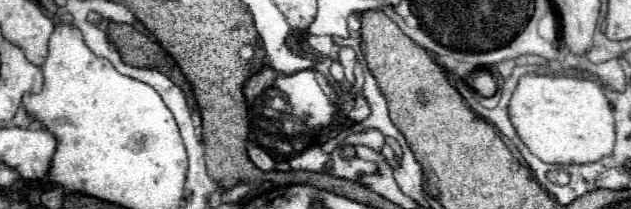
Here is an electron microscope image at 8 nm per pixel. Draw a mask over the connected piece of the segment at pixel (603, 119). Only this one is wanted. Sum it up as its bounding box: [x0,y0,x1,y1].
[509,74,613,164]

